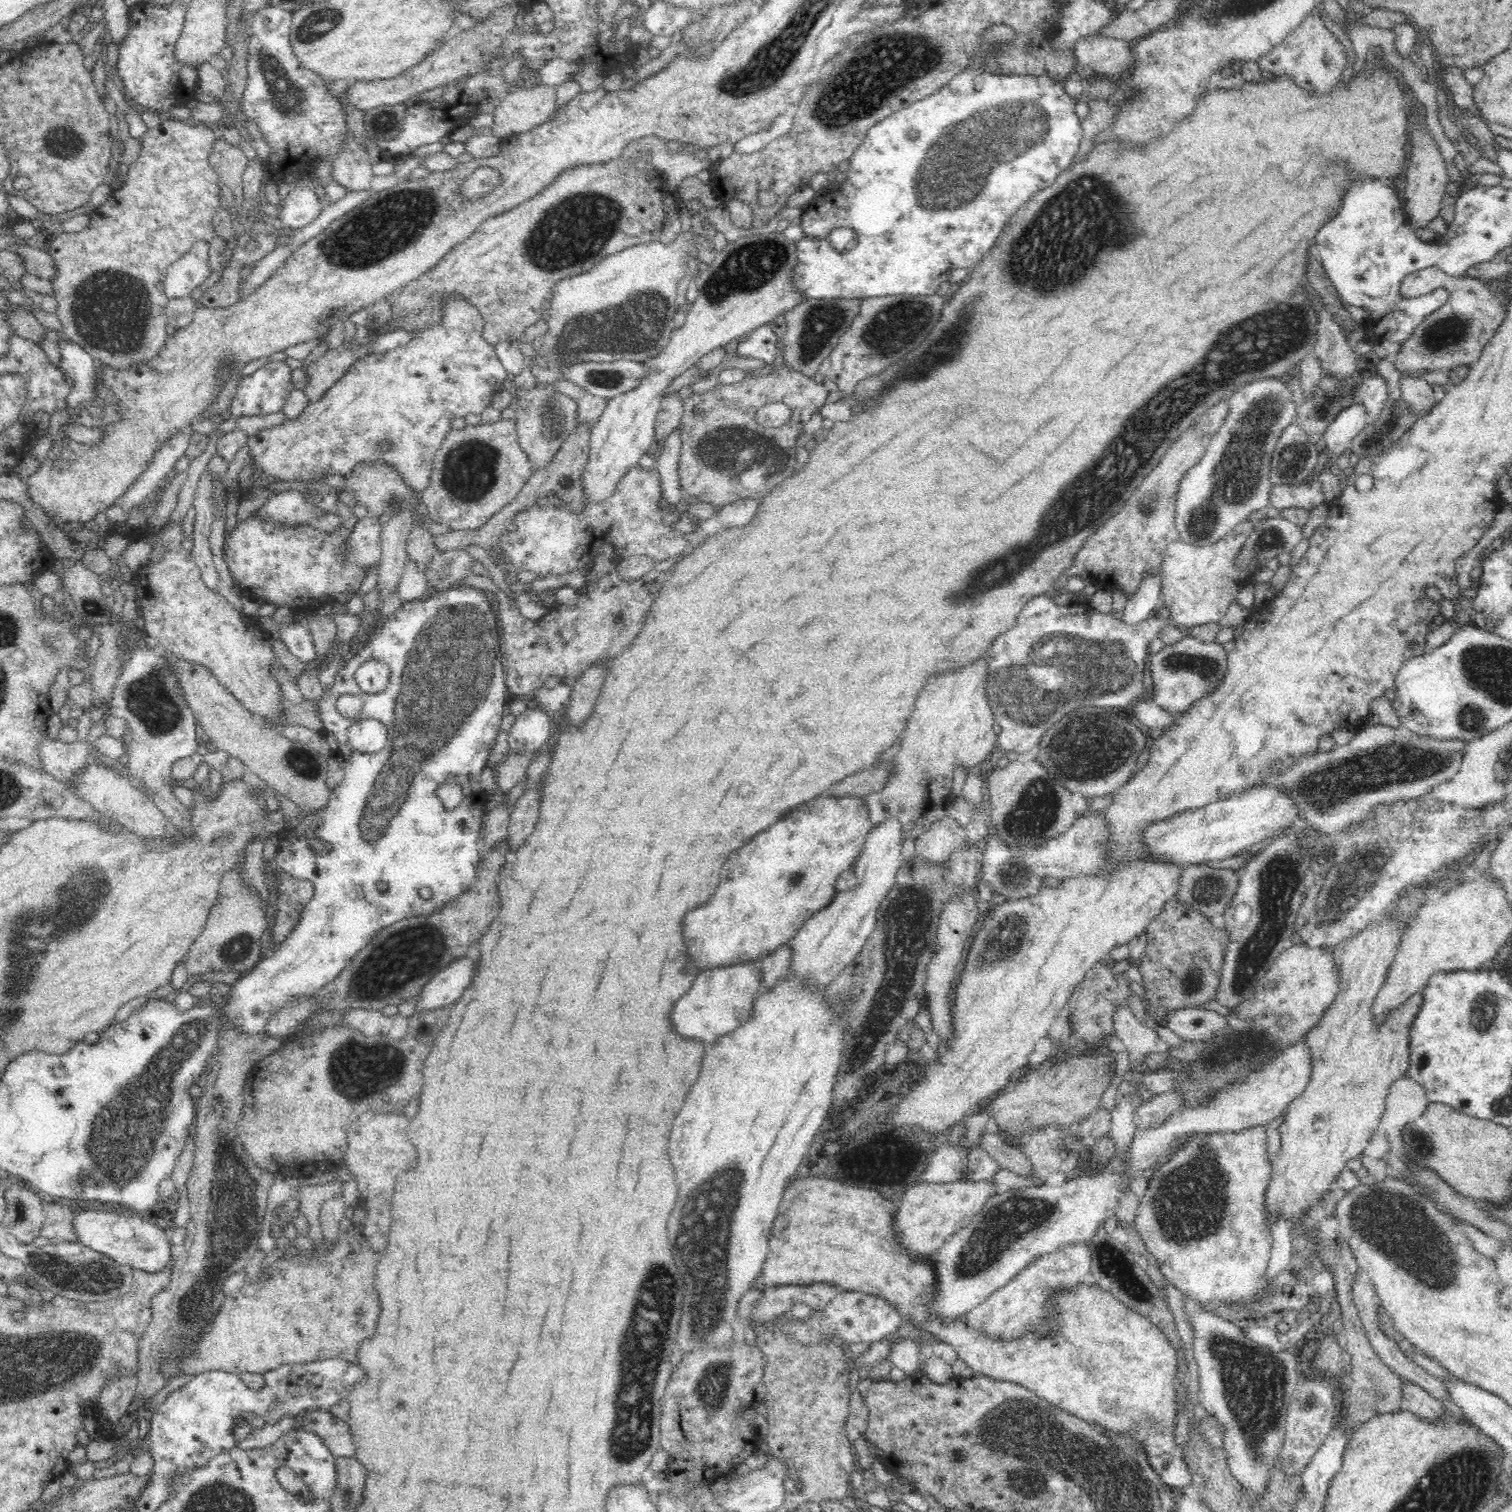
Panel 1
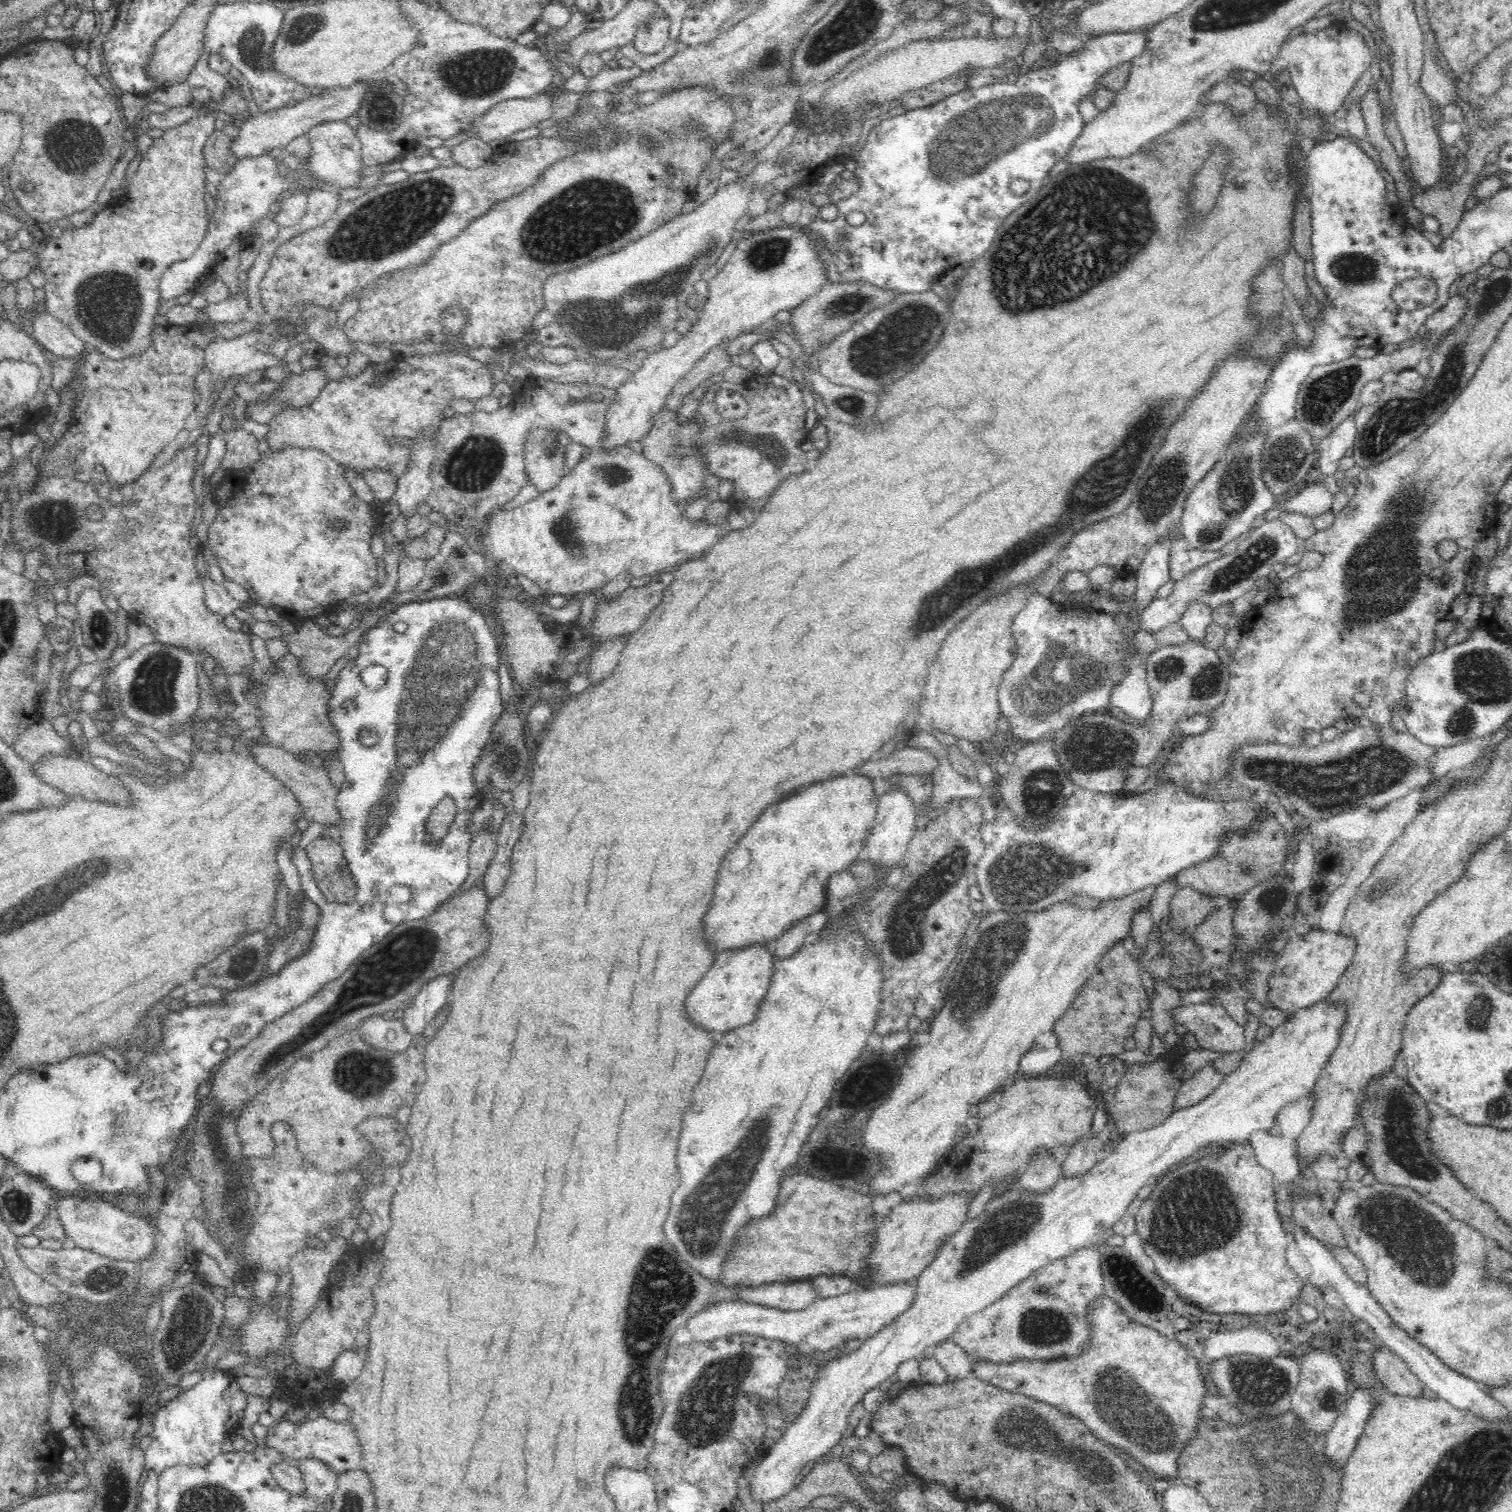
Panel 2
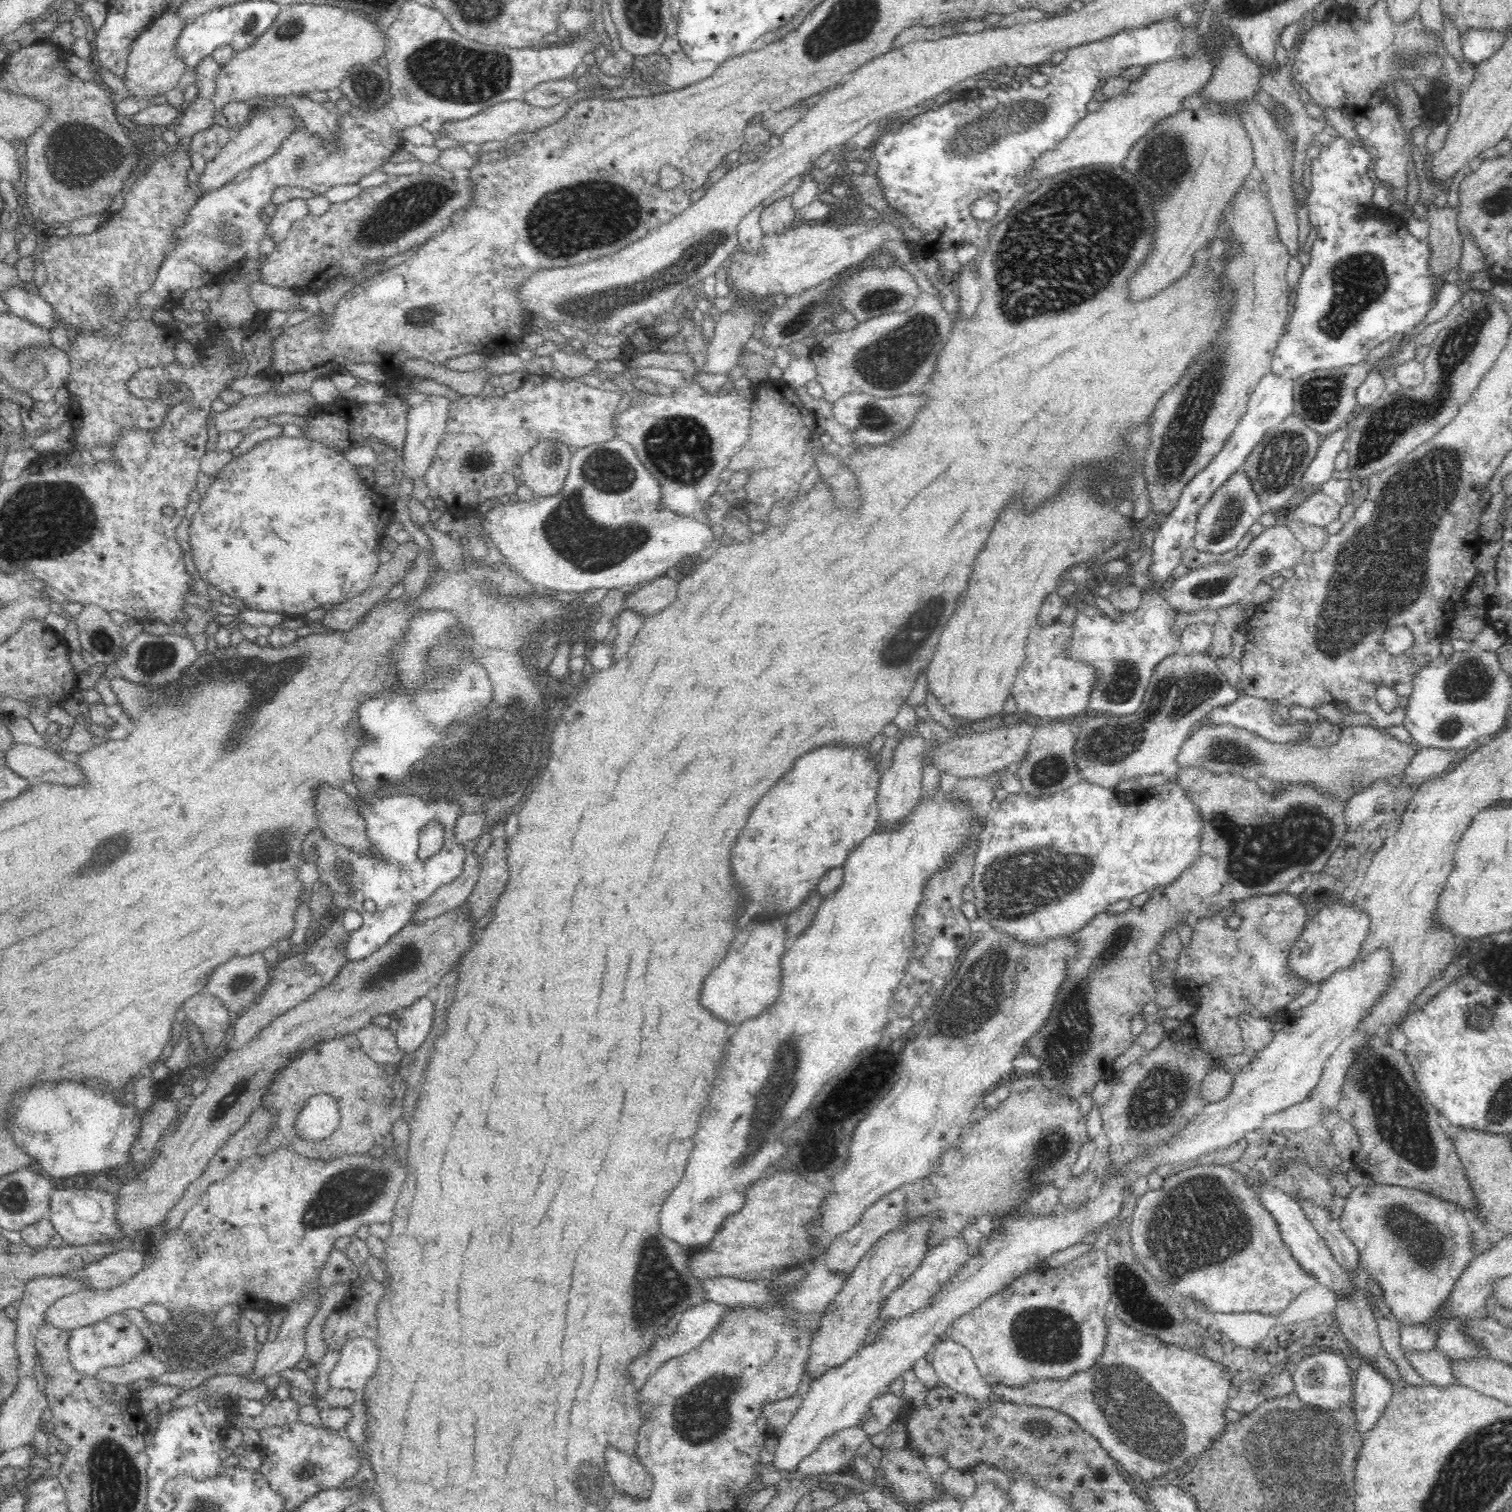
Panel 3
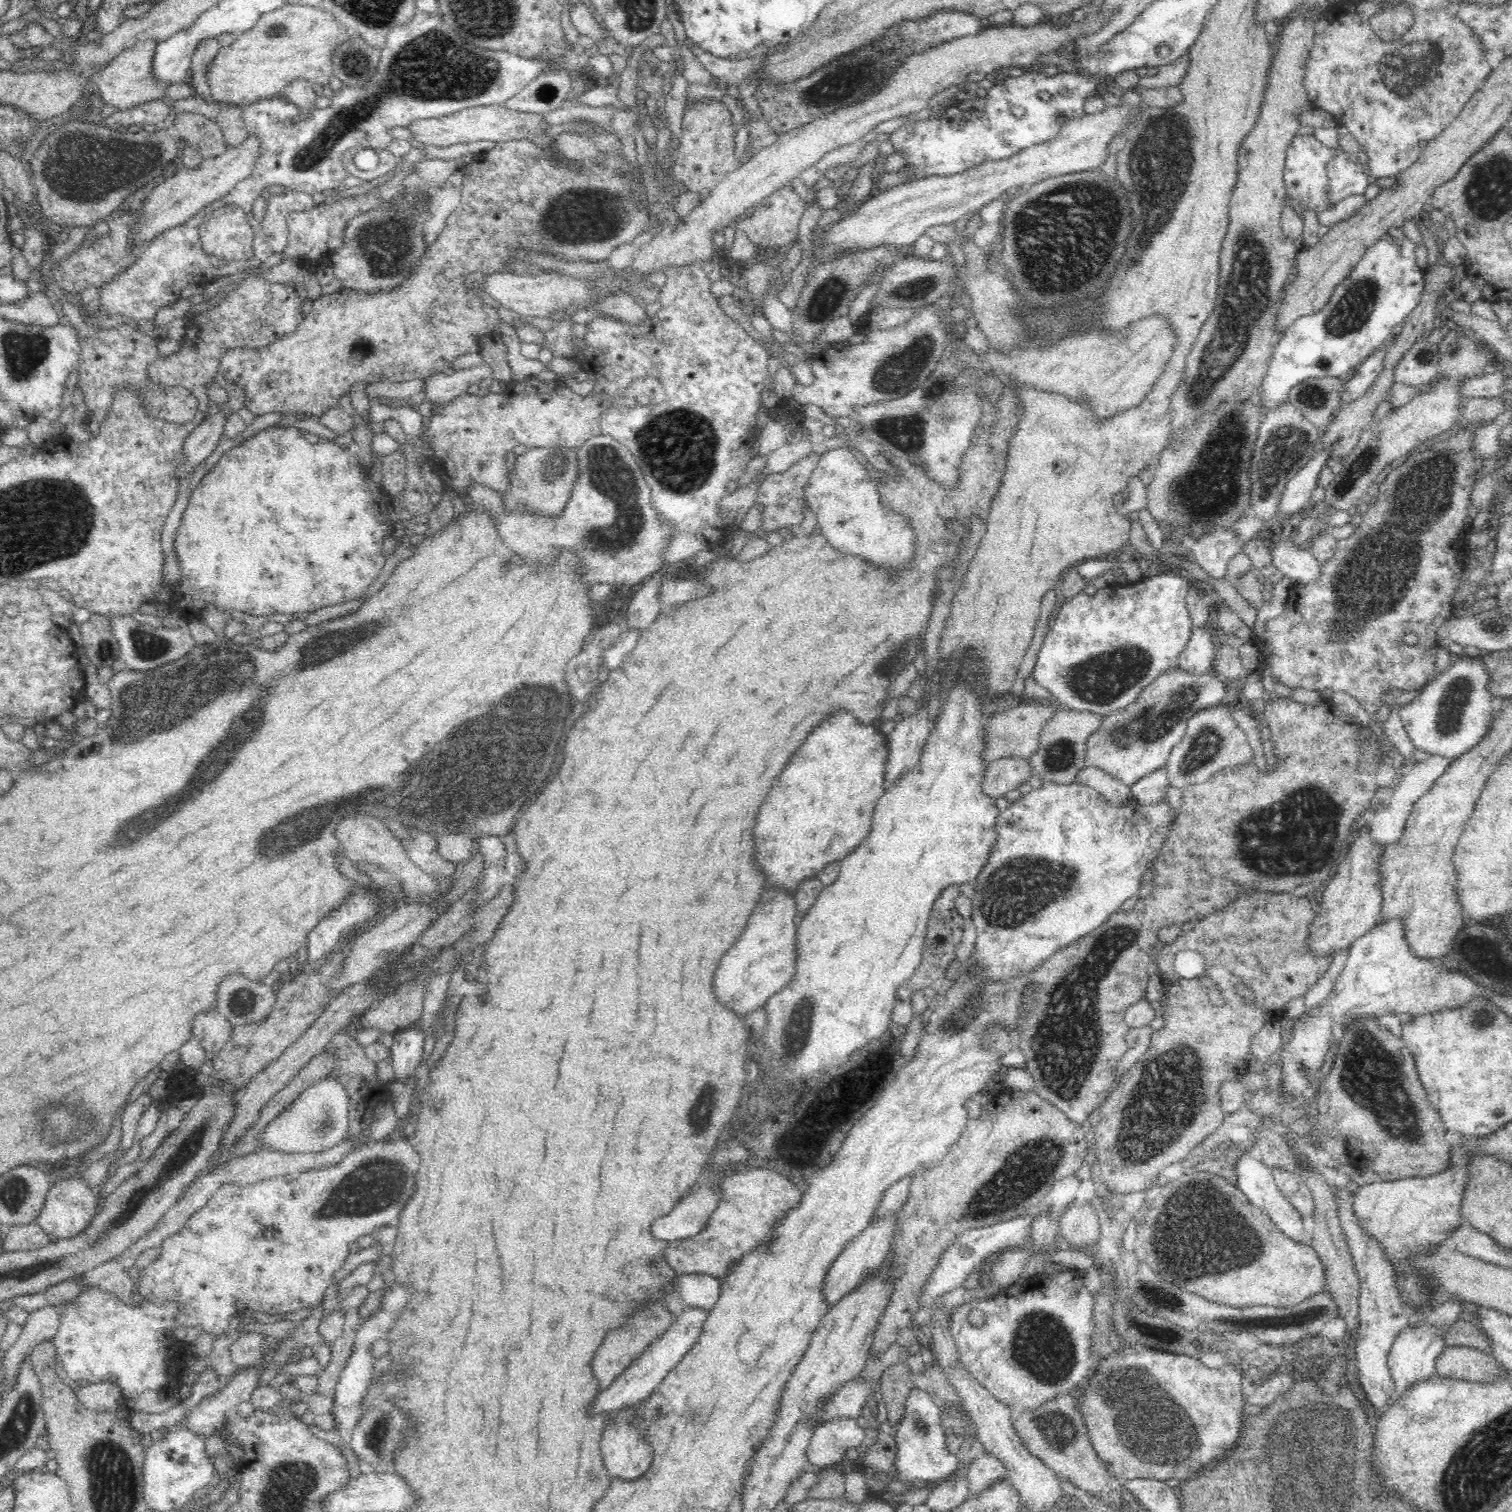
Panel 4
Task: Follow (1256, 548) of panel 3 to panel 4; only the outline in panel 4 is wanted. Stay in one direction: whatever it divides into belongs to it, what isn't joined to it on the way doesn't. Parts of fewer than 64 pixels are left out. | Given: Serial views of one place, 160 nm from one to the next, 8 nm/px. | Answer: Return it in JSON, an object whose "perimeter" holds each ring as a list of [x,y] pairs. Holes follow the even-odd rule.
{"perimeter":[[[1270,534],[1266,542],[1272,565],[1288,576],[1292,584],[1308,584],[1320,576],[1320,563],[1308,549],[1298,548],[1292,539],[1281,541],[1275,534]]]}

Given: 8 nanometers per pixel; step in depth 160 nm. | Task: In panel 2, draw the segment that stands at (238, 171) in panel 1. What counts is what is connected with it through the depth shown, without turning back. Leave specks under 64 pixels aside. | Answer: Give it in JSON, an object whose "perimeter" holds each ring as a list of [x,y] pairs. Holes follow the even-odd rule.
{"perimeter":[[[221,126],[216,127],[208,136],[203,153],[206,162],[212,170],[224,176],[238,161],[231,153],[232,137],[222,130]]]}

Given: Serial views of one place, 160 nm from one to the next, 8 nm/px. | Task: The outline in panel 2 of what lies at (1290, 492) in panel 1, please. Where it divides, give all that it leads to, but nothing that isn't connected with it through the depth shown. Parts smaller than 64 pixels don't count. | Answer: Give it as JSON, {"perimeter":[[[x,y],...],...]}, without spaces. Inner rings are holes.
{"perimeter":[[[1324,482],[1309,484],[1293,497],[1279,500],[1281,510],[1302,514],[1308,518],[1322,516],[1332,510],[1333,495],[1328,491]]]}

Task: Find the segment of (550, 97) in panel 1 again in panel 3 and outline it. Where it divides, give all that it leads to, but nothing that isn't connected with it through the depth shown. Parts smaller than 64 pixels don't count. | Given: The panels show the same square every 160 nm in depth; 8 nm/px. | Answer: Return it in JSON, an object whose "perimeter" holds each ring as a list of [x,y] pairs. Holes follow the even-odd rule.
{"perimeter":[[[523,99],[500,102],[481,110],[470,118],[446,121],[442,126],[442,130],[440,130],[439,136],[450,137],[464,144],[473,142],[478,145],[490,142],[490,140],[510,140],[514,134],[534,132],[558,122],[573,105],[574,102],[571,99],[566,99],[562,104],[556,104],[556,106],[550,106],[550,108],[538,108],[524,102]]]}

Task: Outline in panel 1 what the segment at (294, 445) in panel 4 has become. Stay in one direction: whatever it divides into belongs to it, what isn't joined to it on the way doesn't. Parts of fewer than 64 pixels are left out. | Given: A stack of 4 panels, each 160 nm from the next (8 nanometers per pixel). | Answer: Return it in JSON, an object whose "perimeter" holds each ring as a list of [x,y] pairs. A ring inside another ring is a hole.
{"perimeter":[[[316,477],[306,482],[307,486],[299,494],[305,495],[305,499],[320,510],[342,518],[343,528],[336,534],[324,534],[308,523],[280,525],[266,521],[256,511],[228,534],[223,544],[223,559],[233,580],[242,589],[241,594],[277,608],[288,607],[300,617],[314,608],[326,610],[332,594],[358,592],[368,568],[348,561],[344,557],[344,550],[348,550],[347,541],[359,519],[352,512],[352,504],[339,499],[341,489],[328,485],[324,480],[326,477]]]}

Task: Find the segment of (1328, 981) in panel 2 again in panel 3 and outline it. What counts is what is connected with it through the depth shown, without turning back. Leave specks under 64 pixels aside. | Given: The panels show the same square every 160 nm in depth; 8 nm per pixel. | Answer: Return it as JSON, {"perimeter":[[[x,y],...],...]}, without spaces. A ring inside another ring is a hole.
{"perimeter":[[[1341,897],[1324,906],[1312,920],[1307,921],[1299,940],[1292,946],[1288,967],[1308,984],[1324,982],[1330,975],[1351,965],[1359,956],[1362,942],[1368,937],[1370,916],[1355,908],[1354,902],[1341,904]]]}

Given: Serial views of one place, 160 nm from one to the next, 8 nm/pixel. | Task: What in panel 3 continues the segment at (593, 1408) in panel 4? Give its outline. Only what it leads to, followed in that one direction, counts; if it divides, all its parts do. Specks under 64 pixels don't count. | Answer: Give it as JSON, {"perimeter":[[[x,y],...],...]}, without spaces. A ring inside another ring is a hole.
{"perimeter":[[[704,1301],[693,1307],[688,1307],[682,1316],[678,1318],[679,1324],[677,1325],[676,1332],[668,1336],[664,1334],[660,1336],[658,1334],[658,1338],[651,1344],[650,1349],[646,1351],[646,1355],[640,1355],[640,1358],[636,1358],[630,1364],[630,1368],[628,1368],[628,1371],[630,1371],[628,1372],[628,1381],[644,1384],[651,1374],[659,1370],[667,1361],[679,1359],[682,1355],[691,1352],[699,1344],[702,1344],[702,1341],[708,1338],[708,1335],[711,1335],[714,1327],[728,1311],[732,1311],[730,1306],[716,1304],[716,1302],[710,1301]]]}

